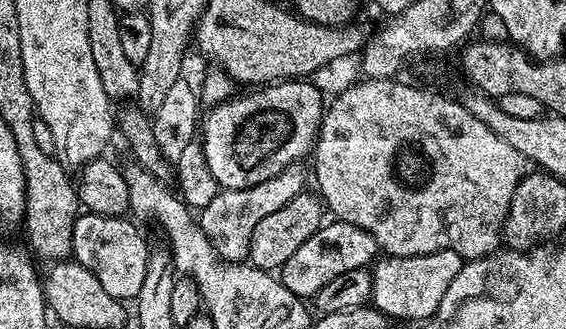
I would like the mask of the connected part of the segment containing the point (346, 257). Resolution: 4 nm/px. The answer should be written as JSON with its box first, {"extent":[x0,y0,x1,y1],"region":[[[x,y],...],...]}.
{"extent":[280,219,380,299],"region":[[[334,219],[331,222],[331,225],[323,224],[306,242],[301,243],[282,265],[280,280],[284,287],[288,287],[288,291],[292,291],[292,295],[313,299],[320,291],[320,287],[332,283],[332,279],[344,275],[344,271],[365,269],[379,256],[380,250],[376,239],[368,231],[347,221]]]}

